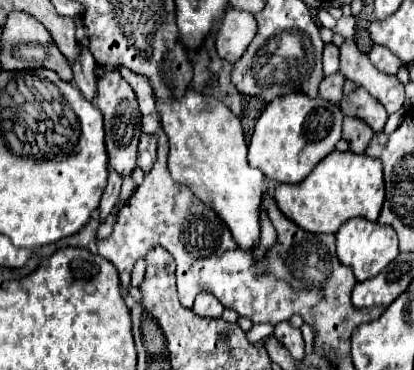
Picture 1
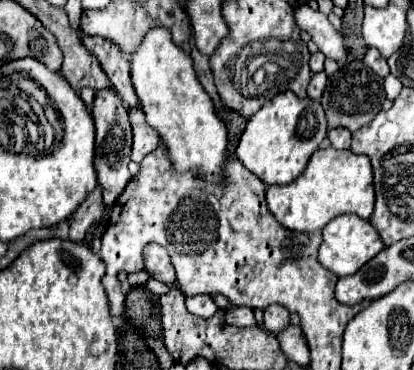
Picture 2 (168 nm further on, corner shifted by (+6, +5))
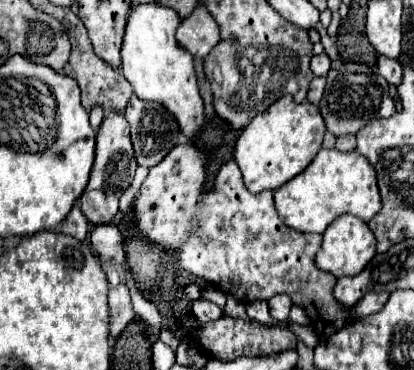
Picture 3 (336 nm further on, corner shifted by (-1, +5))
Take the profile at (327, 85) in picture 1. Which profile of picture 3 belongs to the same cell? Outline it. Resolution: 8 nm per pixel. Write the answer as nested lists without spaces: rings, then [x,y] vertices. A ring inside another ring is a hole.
[[[314,78],[310,84],[310,90],[308,90],[308,102],[318,104],[322,100],[324,88],[326,88],[326,78]]]

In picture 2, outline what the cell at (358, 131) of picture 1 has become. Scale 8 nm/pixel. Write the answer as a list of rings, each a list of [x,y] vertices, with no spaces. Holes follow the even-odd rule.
[[[333,128],[333,130],[329,130],[329,140],[331,140],[333,148],[347,150],[351,146],[351,132],[347,128]]]

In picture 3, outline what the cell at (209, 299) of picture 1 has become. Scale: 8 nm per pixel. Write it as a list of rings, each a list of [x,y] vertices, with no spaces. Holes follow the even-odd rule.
[[[200,298],[200,300],[194,300],[194,302],[192,302],[192,314],[194,314],[198,320],[208,322],[208,320],[220,318],[224,312],[222,312],[220,306],[216,306],[214,302],[210,302],[210,300],[206,300],[206,298]]]

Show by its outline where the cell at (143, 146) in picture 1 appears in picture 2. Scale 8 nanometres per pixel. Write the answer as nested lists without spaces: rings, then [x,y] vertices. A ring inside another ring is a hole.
[[[129,108],[129,120],[133,128],[131,160],[139,164],[149,152],[153,152],[161,144],[161,136],[147,124],[145,114],[139,108]]]

